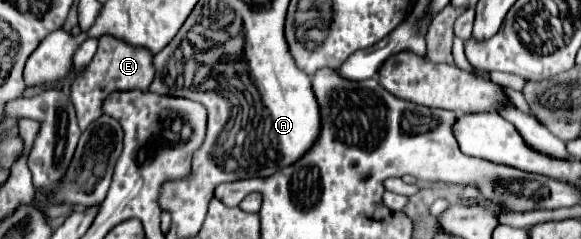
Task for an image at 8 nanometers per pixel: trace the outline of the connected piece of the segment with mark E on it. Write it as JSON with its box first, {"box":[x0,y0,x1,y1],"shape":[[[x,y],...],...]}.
{"box":[72,36,154,130],"shape":[[[102,36],[100,46],[88,68],[80,78],[74,78],[72,82],[72,102],[78,114],[80,130],[84,130],[90,122],[94,122],[98,116],[102,116],[102,102],[104,98],[114,90],[132,90],[150,88],[154,80],[154,54],[148,48],[132,46],[124,40],[118,40],[114,36]]]}

